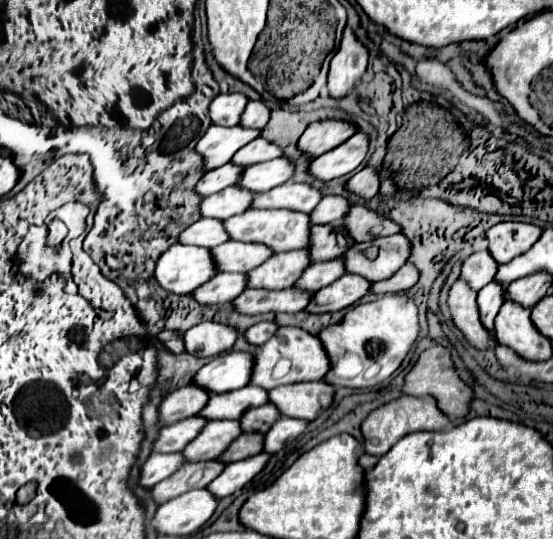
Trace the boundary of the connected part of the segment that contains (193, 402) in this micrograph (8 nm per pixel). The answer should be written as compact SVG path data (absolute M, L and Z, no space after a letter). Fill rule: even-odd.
M189 385L167 393L159 405L159 427L167 427L191 415L197 415L197 411L205 407L205 399L209 399L207 391Z

